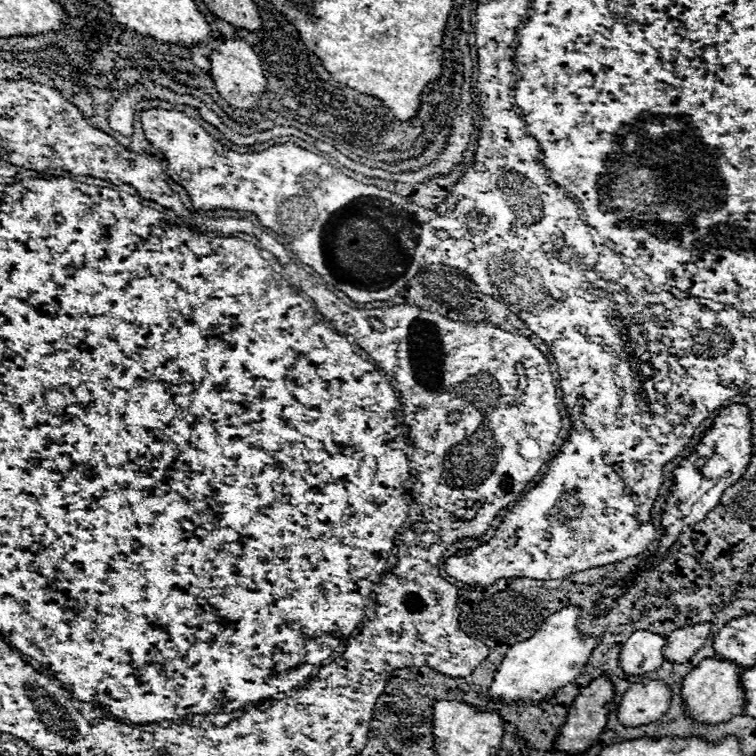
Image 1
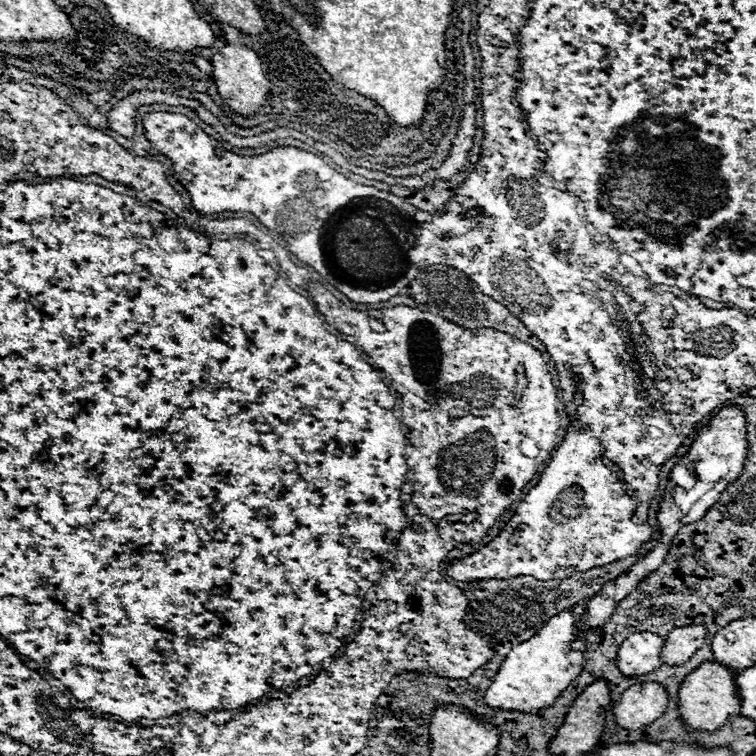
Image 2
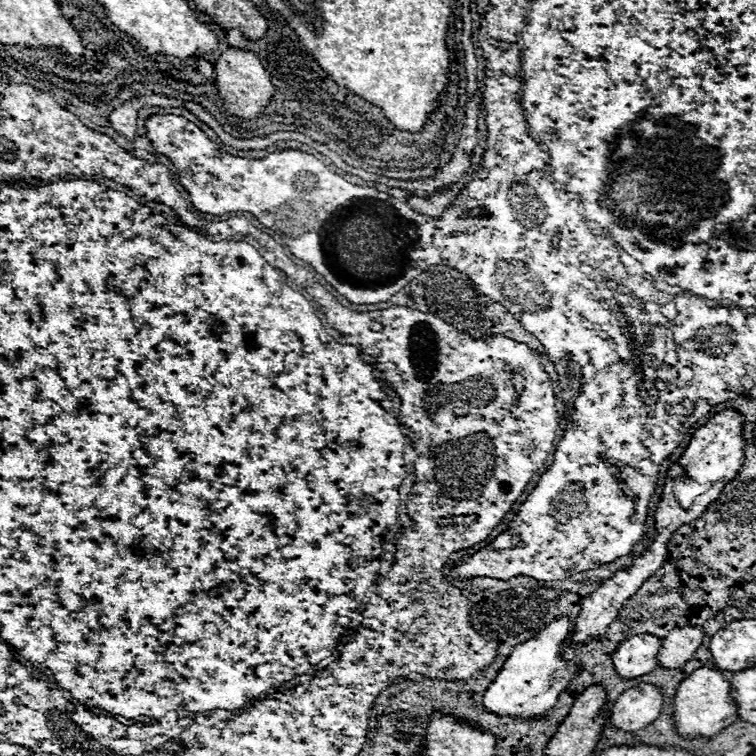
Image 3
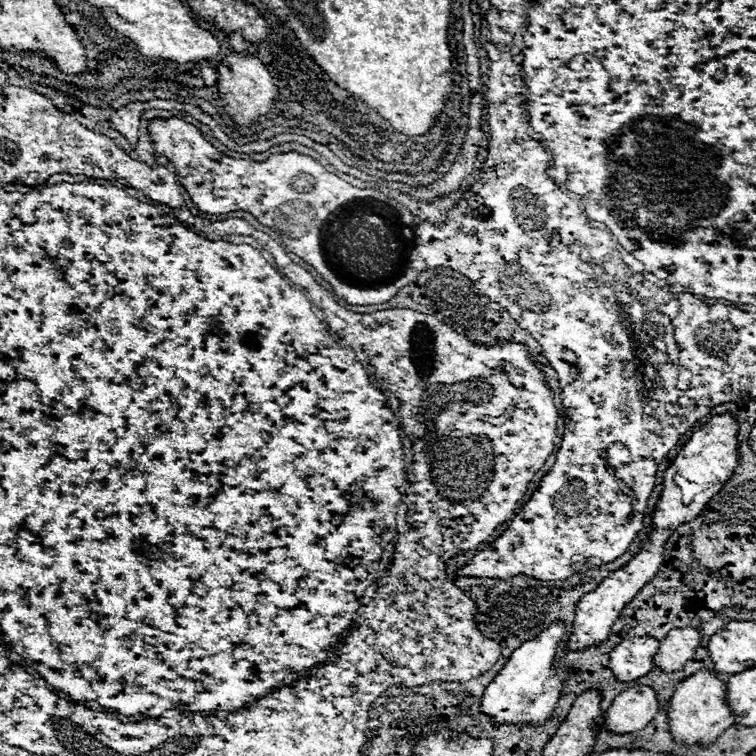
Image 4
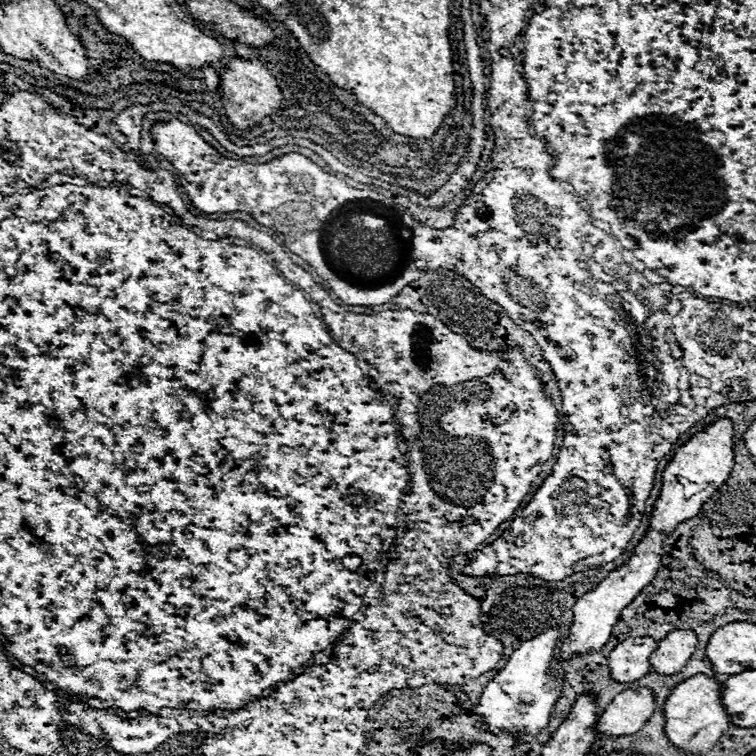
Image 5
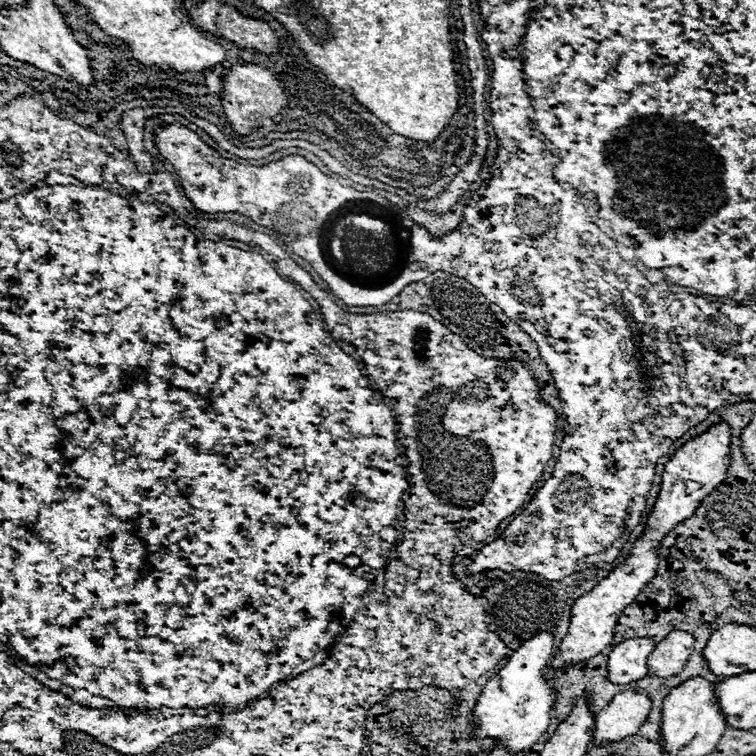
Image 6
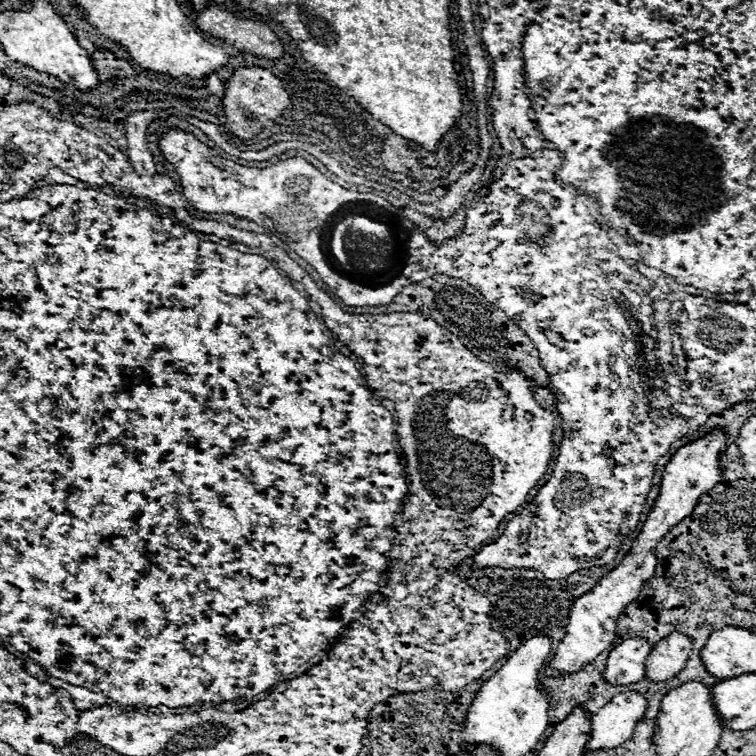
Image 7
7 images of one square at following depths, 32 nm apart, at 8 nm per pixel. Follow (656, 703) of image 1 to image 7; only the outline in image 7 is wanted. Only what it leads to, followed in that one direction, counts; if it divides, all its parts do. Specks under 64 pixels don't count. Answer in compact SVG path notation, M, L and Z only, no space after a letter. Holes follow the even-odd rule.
M622 692L592 716L592 736L586 750L614 748L634 734L636 724L644 718L648 702L640 692Z

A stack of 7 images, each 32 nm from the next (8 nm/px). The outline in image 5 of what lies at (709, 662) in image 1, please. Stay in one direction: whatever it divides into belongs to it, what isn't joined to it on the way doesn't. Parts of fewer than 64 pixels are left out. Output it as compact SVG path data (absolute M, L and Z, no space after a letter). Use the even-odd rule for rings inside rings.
M696 674L672 690L664 704L666 714L666 734L670 742L682 748L688 754L708 752L722 736L726 728L730 728L730 714L722 704L722 682L716 678L708 678L706 674Z

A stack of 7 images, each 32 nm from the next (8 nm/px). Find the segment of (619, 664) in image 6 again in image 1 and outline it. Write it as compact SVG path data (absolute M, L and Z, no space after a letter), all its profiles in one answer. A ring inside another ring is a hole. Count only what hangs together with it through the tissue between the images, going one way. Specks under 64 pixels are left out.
M636 630L620 652L622 668L628 674L644 674L662 666L664 656L662 648L666 646L666 638L648 630Z

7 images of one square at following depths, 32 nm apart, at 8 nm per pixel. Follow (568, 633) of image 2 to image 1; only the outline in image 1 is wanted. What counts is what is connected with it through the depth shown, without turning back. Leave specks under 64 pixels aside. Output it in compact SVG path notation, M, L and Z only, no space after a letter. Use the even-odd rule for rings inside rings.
M576 604L564 606L558 612L550 614L534 636L514 644L496 670L490 696L494 700L504 698L506 702L520 702L524 698L544 700L546 696L554 694L556 688L572 682L580 674L580 670L588 664L592 650L600 644L598 636L586 636L578 630L576 622L580 614L582 614L580 606Z

